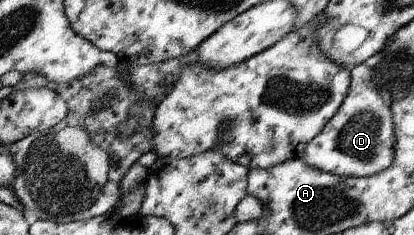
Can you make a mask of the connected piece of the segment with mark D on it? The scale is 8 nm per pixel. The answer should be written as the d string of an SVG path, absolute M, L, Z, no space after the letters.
M374 61L354 66L351 73L352 83L345 103L299 158L312 168L337 176L373 176L389 168L394 159L397 136L393 112L377 84Z

